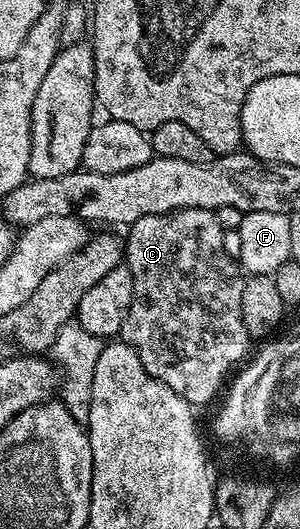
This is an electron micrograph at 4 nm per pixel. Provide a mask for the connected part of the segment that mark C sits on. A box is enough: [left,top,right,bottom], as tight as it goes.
[118,207,250,405]

